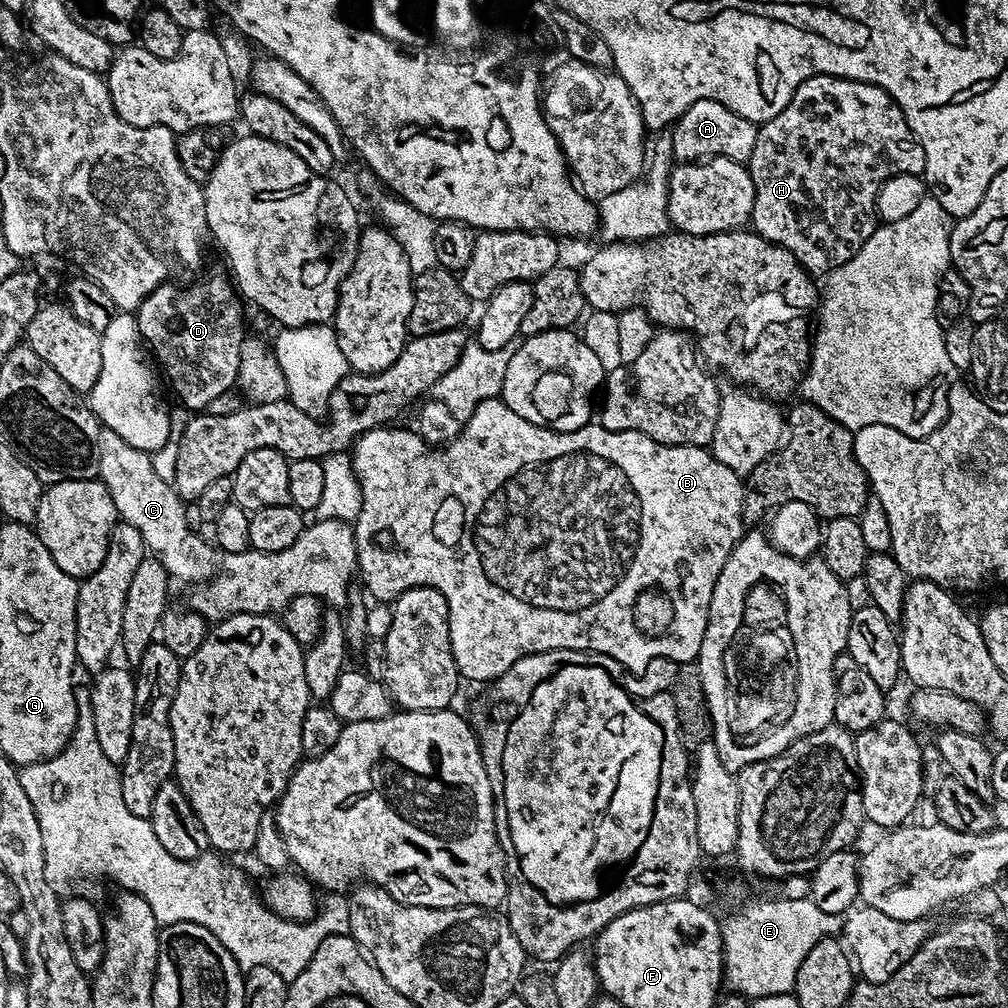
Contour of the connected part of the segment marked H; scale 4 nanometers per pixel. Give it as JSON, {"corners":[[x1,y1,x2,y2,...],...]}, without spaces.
{"corners":[[812,76,798,85,795,94,792,95,792,100,779,114,757,127,754,154,750,154,746,167,754,182,754,210,750,221,751,227,764,240,769,240,790,250,790,254,794,254,794,258,798,258,800,265,809,274,817,274,816,272,827,274,838,266,850,262,850,258,854,258,854,254,858,254,858,250,862,250,866,238,870,238,870,234,874,234,874,230,878,226,876,199,881,186,892,176,900,173,916,176,923,173,924,151,920,143,916,141,916,135,910,130,903,110,892,101,892,95,886,90,873,84,863,84,857,80,841,80,839,76]]}

